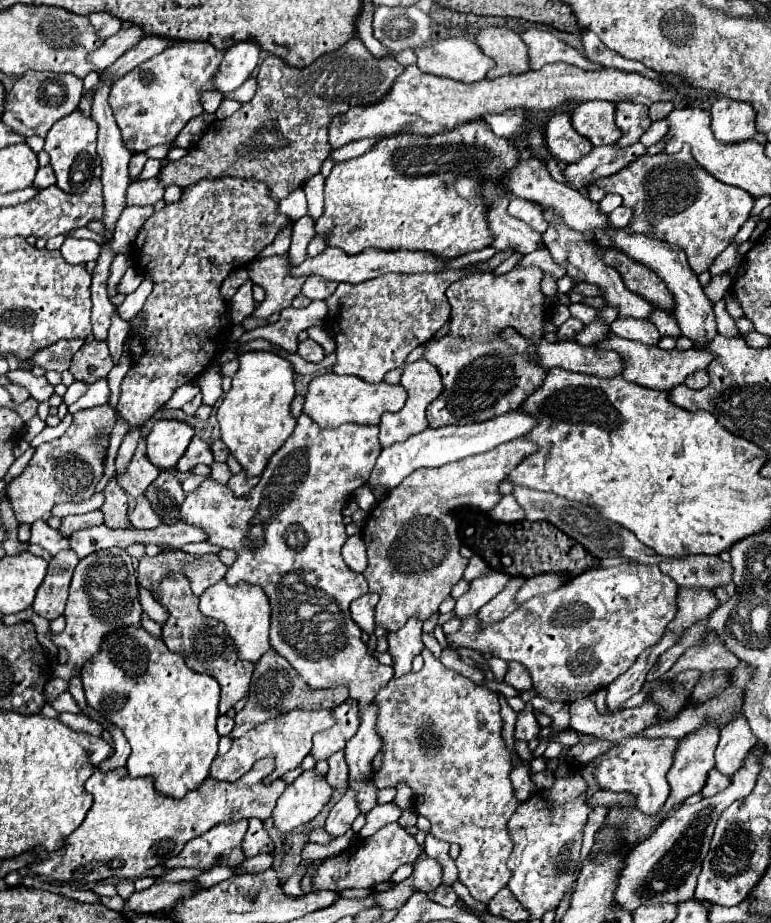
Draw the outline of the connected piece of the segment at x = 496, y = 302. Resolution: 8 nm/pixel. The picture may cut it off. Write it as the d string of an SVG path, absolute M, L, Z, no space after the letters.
M534 265L516 267L504 275L494 275L494 273L482 271L482 273L470 273L468 277L452 283L446 289L446 297L452 307L450 329L442 339L428 341L426 349L424 349L424 359L428 359L432 365L438 367L438 371L442 375L442 385L444 385L440 397L428 407L430 427L444 427L444 425L452 425L452 423L466 425L466 423L486 421L490 417L508 413L512 409L518 409L524 403L524 399L532 391L536 391L536 387L540 387L540 383L544 383L544 377L548 371L542 369L540 363L536 363L536 359L516 355L516 351L512 351L512 347L508 347L508 343L504 343L500 339L500 331L504 331L506 327L512 327L520 335L532 339L532 343L536 343L536 339L540 339L544 335L544 323L550 321L552 317L546 315L550 311L544 307L544 295L540 291L542 275L544 273Z

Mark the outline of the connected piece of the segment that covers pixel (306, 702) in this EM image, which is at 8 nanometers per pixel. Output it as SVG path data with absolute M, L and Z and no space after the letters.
M268 651L258 663L256 663L256 669L254 669L254 675L252 675L252 683L250 683L250 693L248 693L248 701L244 705L242 711L236 713L234 721L234 729L232 733L228 735L230 739L236 739L236 737L242 737L246 731L254 729L256 725L272 719L272 717L278 717L280 713L288 713L296 707L300 709L320 709L320 705L326 705L326 691L314 691L308 687L308 683L304 683L304 679L296 673L296 669L292 669L292 665L276 655L276 651Z

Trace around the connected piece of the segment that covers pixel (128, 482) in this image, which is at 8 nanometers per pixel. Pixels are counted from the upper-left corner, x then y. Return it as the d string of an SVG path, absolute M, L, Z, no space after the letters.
M140 441L136 453L128 465L126 475L118 477L118 485L132 497L140 497L146 493L148 485L160 475L160 469L150 463L146 455L146 441Z

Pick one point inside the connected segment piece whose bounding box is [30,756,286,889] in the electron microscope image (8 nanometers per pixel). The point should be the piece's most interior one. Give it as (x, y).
(131, 823)

